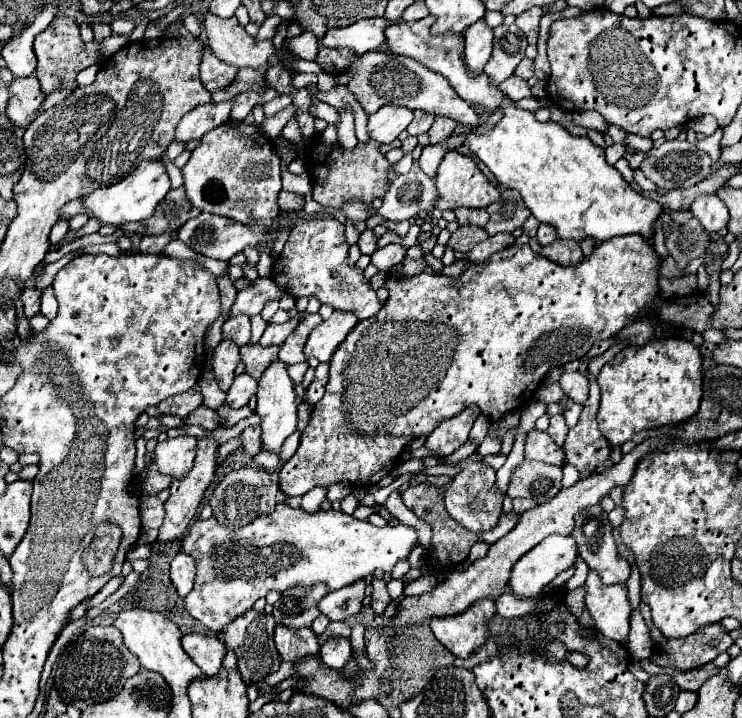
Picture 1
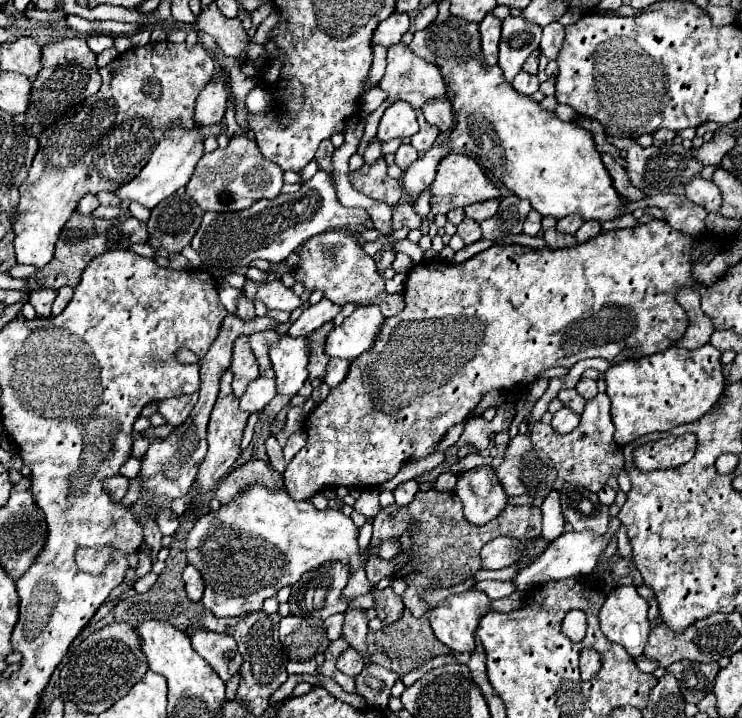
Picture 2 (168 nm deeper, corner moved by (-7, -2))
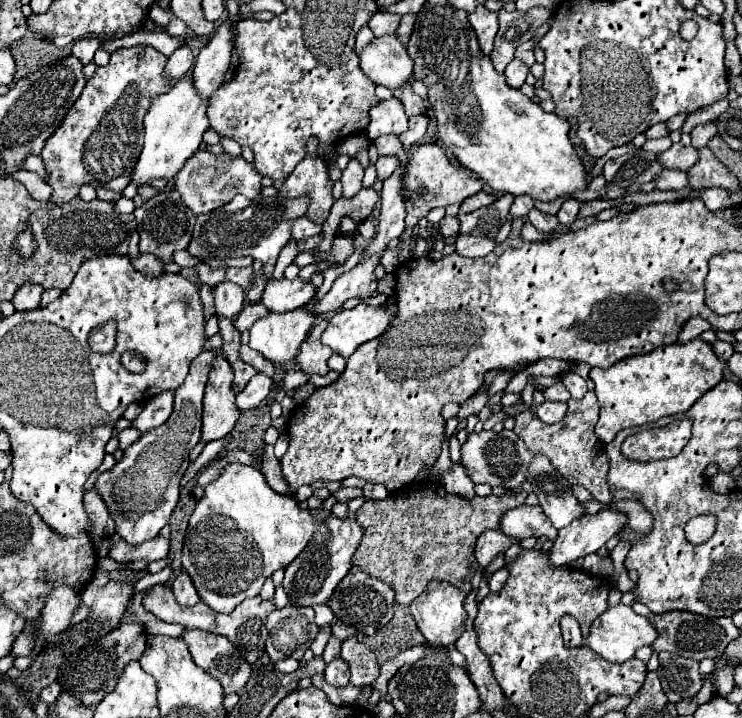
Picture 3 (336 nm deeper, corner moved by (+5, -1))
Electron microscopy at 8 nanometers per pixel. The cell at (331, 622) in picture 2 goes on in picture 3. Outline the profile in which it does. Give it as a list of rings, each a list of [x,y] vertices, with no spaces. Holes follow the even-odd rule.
[[[330,636],[330,642],[326,644],[326,650],[324,650],[324,654],[322,654],[322,658],[324,658],[326,664],[332,662],[332,660],[336,660],[336,658],[340,656],[340,646],[342,646],[342,642],[336,640],[334,636]]]

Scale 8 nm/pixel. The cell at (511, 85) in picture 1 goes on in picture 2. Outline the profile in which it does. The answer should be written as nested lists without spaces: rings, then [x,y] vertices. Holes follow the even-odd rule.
[[[518,73],[512,81],[512,87],[520,93],[520,95],[532,95],[534,91],[538,91],[538,77],[536,75],[528,75],[528,73]]]

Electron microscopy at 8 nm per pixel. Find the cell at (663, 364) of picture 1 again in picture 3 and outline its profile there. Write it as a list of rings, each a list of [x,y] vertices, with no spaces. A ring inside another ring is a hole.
[[[694,338],[686,344],[660,346],[650,354],[624,358],[608,370],[592,368],[590,378],[596,384],[594,392],[600,402],[600,420],[594,428],[596,436],[608,444],[624,428],[642,426],[656,422],[662,416],[686,412],[702,394],[722,382],[724,366],[726,362],[712,352],[710,344]]]

